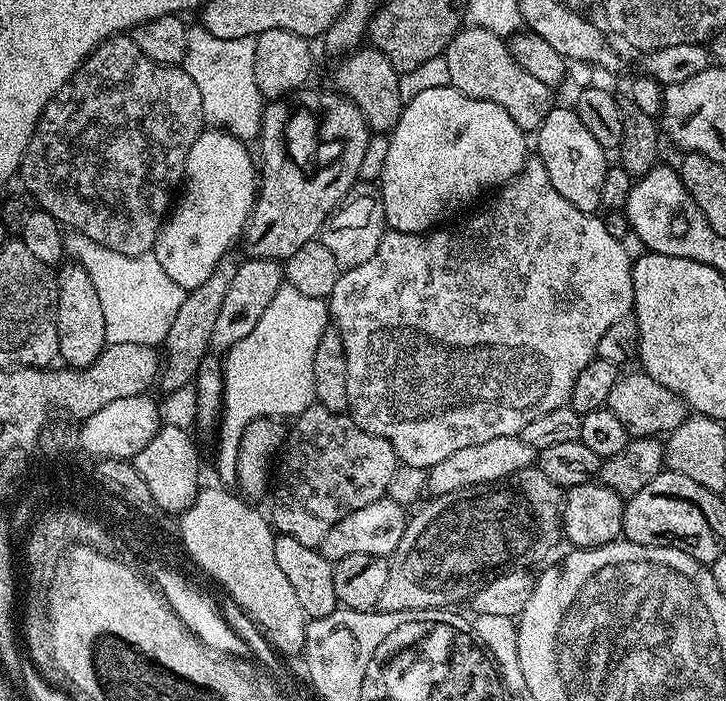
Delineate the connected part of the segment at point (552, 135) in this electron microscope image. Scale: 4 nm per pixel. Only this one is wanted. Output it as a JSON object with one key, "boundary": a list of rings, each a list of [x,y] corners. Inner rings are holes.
{"boundary":[[[552,107],[542,126],[534,133],[534,152],[546,166],[546,174],[550,174],[554,190],[558,190],[566,202],[578,206],[578,210],[583,212],[595,213],[600,208],[602,178],[606,178],[606,170],[610,166],[609,153],[594,139],[594,134],[586,130],[575,107]]]}

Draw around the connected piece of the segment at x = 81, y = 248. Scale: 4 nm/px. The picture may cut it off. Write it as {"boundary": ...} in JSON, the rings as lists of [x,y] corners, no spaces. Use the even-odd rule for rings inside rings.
{"boundary":[[[75,230],[69,231],[64,238],[64,251],[75,263],[80,264],[90,274],[94,290],[102,302],[102,318],[106,318],[106,338],[108,344],[134,342],[135,344],[163,345],[170,330],[170,322],[182,306],[186,289],[178,286],[162,270],[155,255],[127,256],[118,254]]]}

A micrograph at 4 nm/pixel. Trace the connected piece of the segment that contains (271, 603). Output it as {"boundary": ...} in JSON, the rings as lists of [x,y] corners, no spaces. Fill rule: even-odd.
{"boundary":[[[204,486],[199,495],[196,507],[192,508],[184,521],[184,533],[180,538],[188,558],[203,569],[213,581],[221,584],[223,591],[253,620],[255,627],[263,633],[265,639],[285,657],[303,653],[304,629],[306,617],[302,606],[298,606],[298,597],[290,587],[286,574],[282,574],[278,561],[274,559],[274,542],[276,536],[269,517],[259,512],[259,507],[253,506],[247,499],[241,498],[235,491],[227,487],[210,488]]]}

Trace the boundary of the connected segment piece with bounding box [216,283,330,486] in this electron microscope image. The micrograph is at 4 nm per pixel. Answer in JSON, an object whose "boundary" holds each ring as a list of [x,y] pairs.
{"boundary":[[[285,283],[278,290],[278,294],[274,294],[270,306],[266,306],[266,314],[262,314],[262,322],[258,322],[258,326],[254,326],[254,330],[250,330],[250,334],[246,334],[246,338],[242,338],[242,342],[238,342],[230,349],[232,356],[232,372],[224,377],[224,410],[220,414],[218,421],[218,433],[220,437],[216,440],[216,472],[221,476],[223,483],[228,486],[236,484],[236,467],[238,466],[238,446],[242,442],[242,434],[246,430],[246,426],[250,426],[252,420],[261,418],[295,418],[301,416],[305,410],[311,408],[315,399],[316,391],[314,390],[314,350],[318,350],[318,338],[322,338],[325,328],[329,327],[330,313],[328,310],[327,299],[319,300],[318,298],[310,298],[310,294],[302,294],[302,290],[294,290],[294,286]]]}

